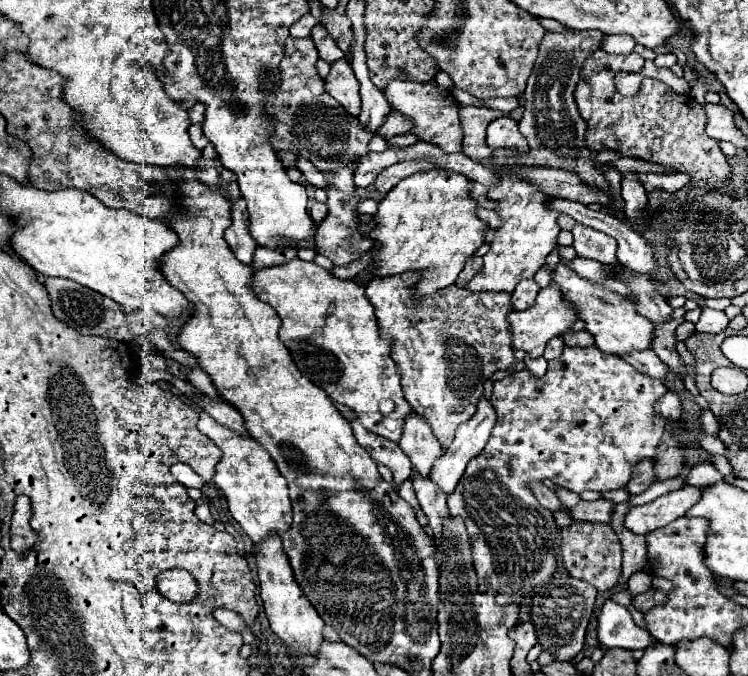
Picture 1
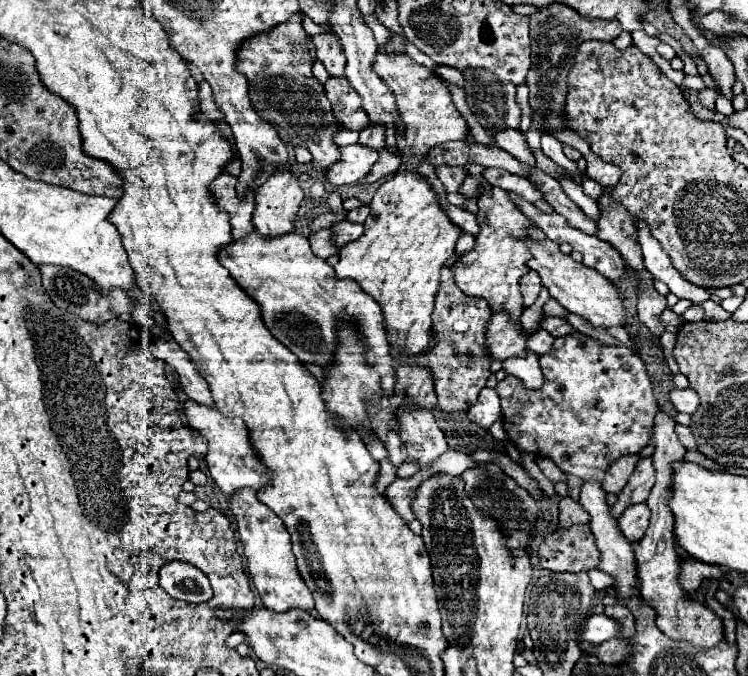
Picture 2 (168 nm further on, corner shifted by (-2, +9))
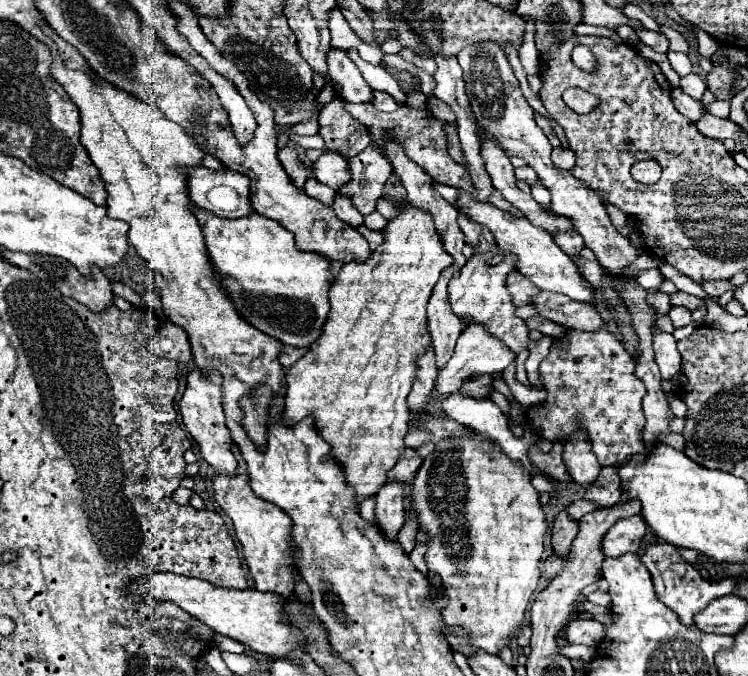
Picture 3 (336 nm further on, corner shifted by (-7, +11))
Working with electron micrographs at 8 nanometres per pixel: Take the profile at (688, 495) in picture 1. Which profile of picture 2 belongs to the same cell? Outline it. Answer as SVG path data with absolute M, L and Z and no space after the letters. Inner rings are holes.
M637 503L633 507L627 507L623 511L623 515L619 517L619 529L623 531L623 535L633 543L633 541L641 541L641 537L645 535L645 529L649 525L649 517L651 517L651 509L647 503Z

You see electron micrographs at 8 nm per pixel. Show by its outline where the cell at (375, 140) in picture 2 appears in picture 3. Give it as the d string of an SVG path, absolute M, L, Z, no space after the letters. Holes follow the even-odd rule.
M370 145L360 153L360 157L356 157L356 161L350 161L348 169L351 178L337 193L350 197L354 207L362 215L368 215L376 209L378 199L385 195L384 188L392 175L392 165Z

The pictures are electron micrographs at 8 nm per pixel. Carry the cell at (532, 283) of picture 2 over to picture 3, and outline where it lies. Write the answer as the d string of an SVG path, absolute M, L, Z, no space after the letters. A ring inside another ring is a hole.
M512 271L512 273L508 275L508 279L506 279L506 289L508 289L508 293L510 293L510 297L512 297L512 303L514 303L516 307L528 305L530 299L538 293L536 285L532 285L532 281L528 281L528 277L520 277L520 273L516 273L516 271Z

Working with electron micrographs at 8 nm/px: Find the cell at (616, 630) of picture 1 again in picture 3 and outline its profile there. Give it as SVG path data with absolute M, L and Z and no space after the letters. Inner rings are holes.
M572 619L564 629L568 643L582 643L596 647L604 639L604 625L594 619Z

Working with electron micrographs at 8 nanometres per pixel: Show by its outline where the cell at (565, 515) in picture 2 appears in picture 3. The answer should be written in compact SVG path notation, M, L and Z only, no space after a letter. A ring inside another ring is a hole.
M560 511L556 515L556 519L554 519L554 525L552 525L552 549L554 549L554 555L564 557L564 553L570 551L570 545L572 545L576 533L578 533L578 523L572 521L566 511Z

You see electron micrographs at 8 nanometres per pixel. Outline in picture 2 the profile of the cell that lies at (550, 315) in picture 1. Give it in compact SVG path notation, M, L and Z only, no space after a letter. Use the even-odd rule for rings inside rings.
M507 311L493 313L487 325L487 349L495 359L525 357L529 337L531 333L527 333L521 323L515 323Z

